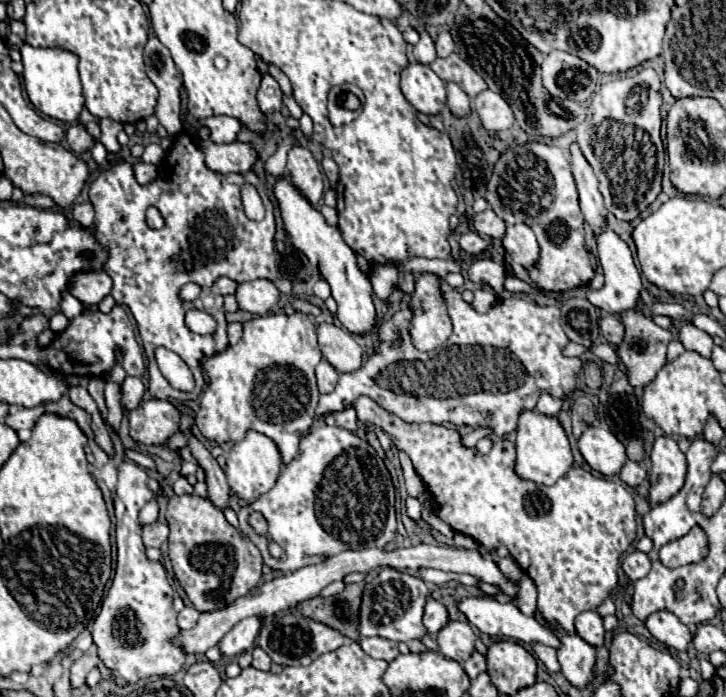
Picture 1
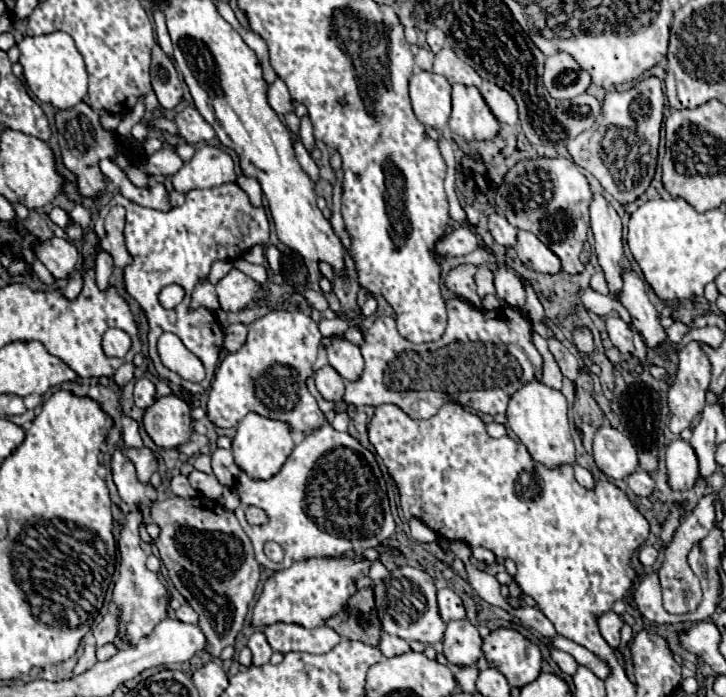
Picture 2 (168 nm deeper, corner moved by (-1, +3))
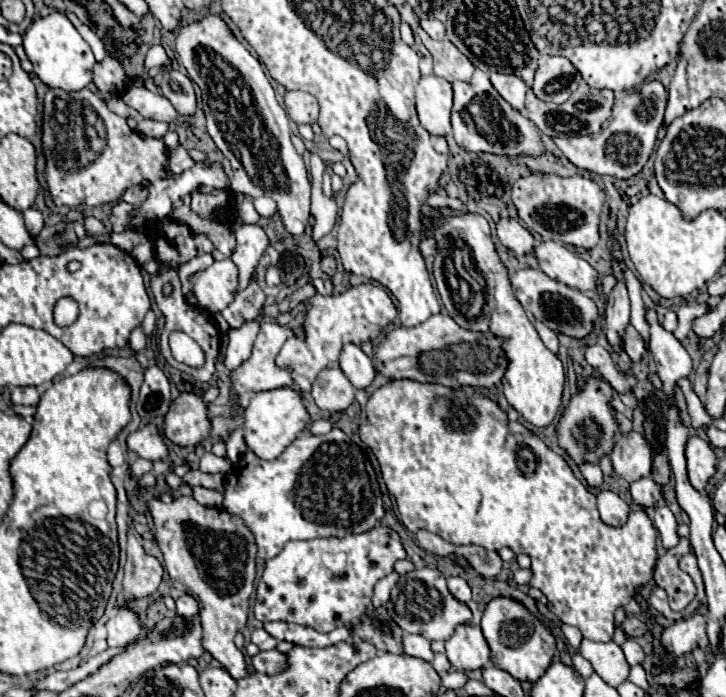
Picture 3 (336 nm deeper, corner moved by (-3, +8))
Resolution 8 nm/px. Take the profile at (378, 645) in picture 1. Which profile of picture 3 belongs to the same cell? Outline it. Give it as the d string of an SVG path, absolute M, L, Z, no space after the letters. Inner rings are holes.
M405 634L403 636L403 652L409 654L409 656L423 658L427 662L433 660L433 652L429 648L429 640L425 640L423 636L417 636L417 634Z

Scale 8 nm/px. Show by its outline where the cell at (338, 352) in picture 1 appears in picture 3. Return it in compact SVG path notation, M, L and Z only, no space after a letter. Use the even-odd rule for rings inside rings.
M345 344L341 348L339 354L339 366L343 370L343 374L349 378L349 382L355 388L367 388L373 378L375 378L375 368L373 362L369 360L369 356L365 356L365 352L355 346L355 344Z

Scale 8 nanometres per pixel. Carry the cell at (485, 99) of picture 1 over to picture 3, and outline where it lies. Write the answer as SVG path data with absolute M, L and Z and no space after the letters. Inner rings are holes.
M491 74L493 88L515 108L525 108L525 84L523 80L517 80L517 76L505 76L505 74Z

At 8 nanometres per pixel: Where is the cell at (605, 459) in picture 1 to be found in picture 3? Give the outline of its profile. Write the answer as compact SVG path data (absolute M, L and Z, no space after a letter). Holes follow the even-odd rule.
M617 432L609 458L613 470L627 482L651 474L651 448L639 432Z

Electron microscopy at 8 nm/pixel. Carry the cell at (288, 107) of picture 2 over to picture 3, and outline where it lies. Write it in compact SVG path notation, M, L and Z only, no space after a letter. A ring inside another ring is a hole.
M287 90L283 96L287 116L297 122L297 124L311 124L317 120L317 100L307 94L307 92L297 92L297 90Z

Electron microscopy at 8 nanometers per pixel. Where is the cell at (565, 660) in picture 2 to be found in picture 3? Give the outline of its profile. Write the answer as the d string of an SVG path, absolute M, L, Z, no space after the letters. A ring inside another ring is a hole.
M575 652L575 654L571 656L571 660L573 660L573 668L575 668L583 678L589 678L589 676L591 676L593 666L591 666L579 652Z

